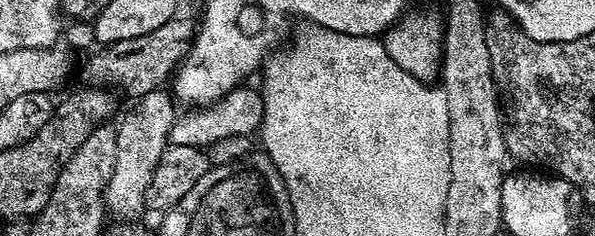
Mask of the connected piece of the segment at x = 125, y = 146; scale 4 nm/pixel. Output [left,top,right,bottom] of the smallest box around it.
[105,89,173,219]

